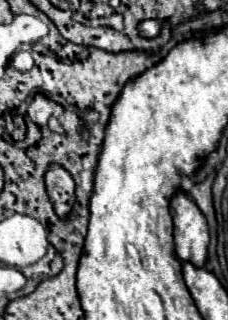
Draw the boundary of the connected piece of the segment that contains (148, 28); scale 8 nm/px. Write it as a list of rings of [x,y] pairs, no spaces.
[[[145,20],[145,22],[139,24],[139,32],[141,32],[141,36],[145,36],[145,38],[157,36],[159,30],[161,30],[161,22],[159,22],[159,20]]]

